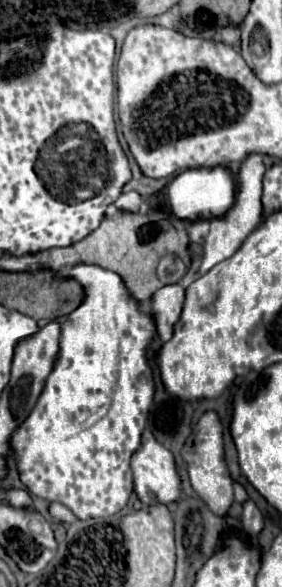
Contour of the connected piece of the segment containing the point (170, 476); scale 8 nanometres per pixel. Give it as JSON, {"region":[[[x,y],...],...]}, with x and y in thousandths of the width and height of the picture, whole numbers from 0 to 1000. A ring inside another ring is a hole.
{"region":[[[532,734],[504,738],[504,755],[475,768],[461,796],[468,796],[468,806],[475,806],[475,836],[511,860],[610,857],[638,847],[638,809],[617,796],[617,779],[582,758],[567,758],[546,748],[546,741]]]}

